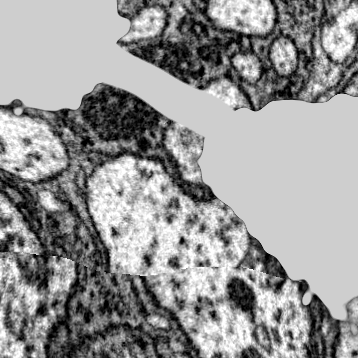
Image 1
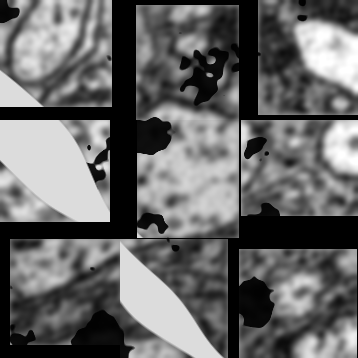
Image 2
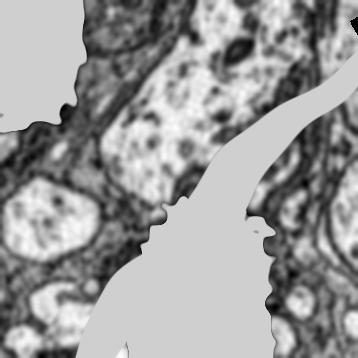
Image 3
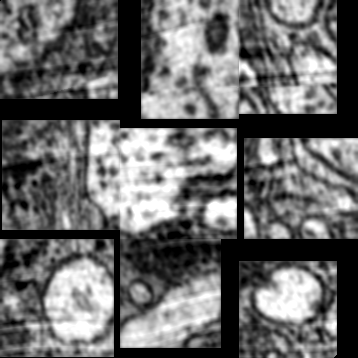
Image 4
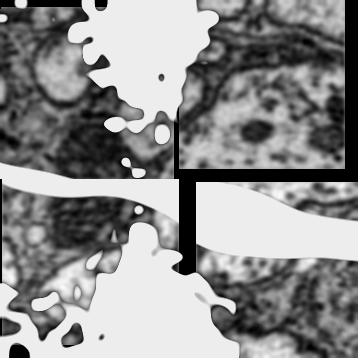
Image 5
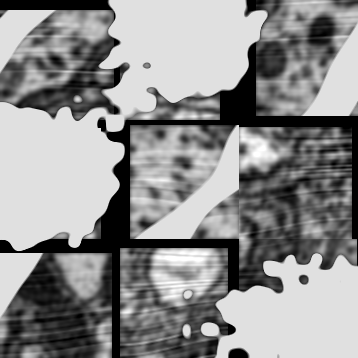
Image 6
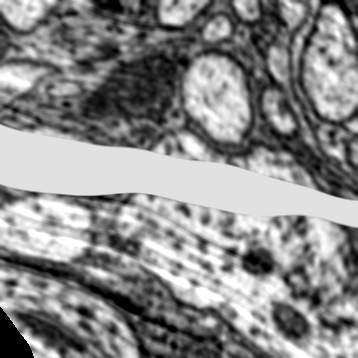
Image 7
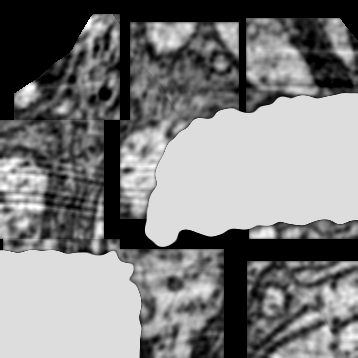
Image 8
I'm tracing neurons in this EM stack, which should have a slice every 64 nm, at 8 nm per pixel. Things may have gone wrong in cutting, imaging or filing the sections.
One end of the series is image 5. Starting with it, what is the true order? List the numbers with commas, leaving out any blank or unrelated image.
5, 7, 1, 3, 4, 6, 2, 8

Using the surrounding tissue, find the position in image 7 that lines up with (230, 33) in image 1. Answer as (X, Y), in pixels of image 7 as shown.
(190, 15)

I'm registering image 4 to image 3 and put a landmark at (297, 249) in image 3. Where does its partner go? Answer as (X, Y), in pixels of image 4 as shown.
(284, 179)

